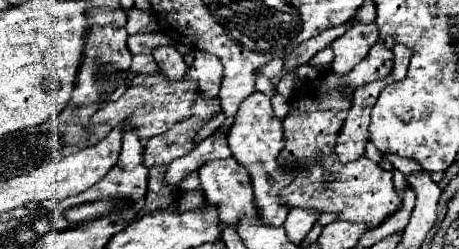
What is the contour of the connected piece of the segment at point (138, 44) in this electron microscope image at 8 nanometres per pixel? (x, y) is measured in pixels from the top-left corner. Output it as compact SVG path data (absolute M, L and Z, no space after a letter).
M160 32L160 34L134 34L128 38L128 48L130 52L136 56L136 54L152 54L152 50L156 46L162 46L162 44L170 44L172 40Z

